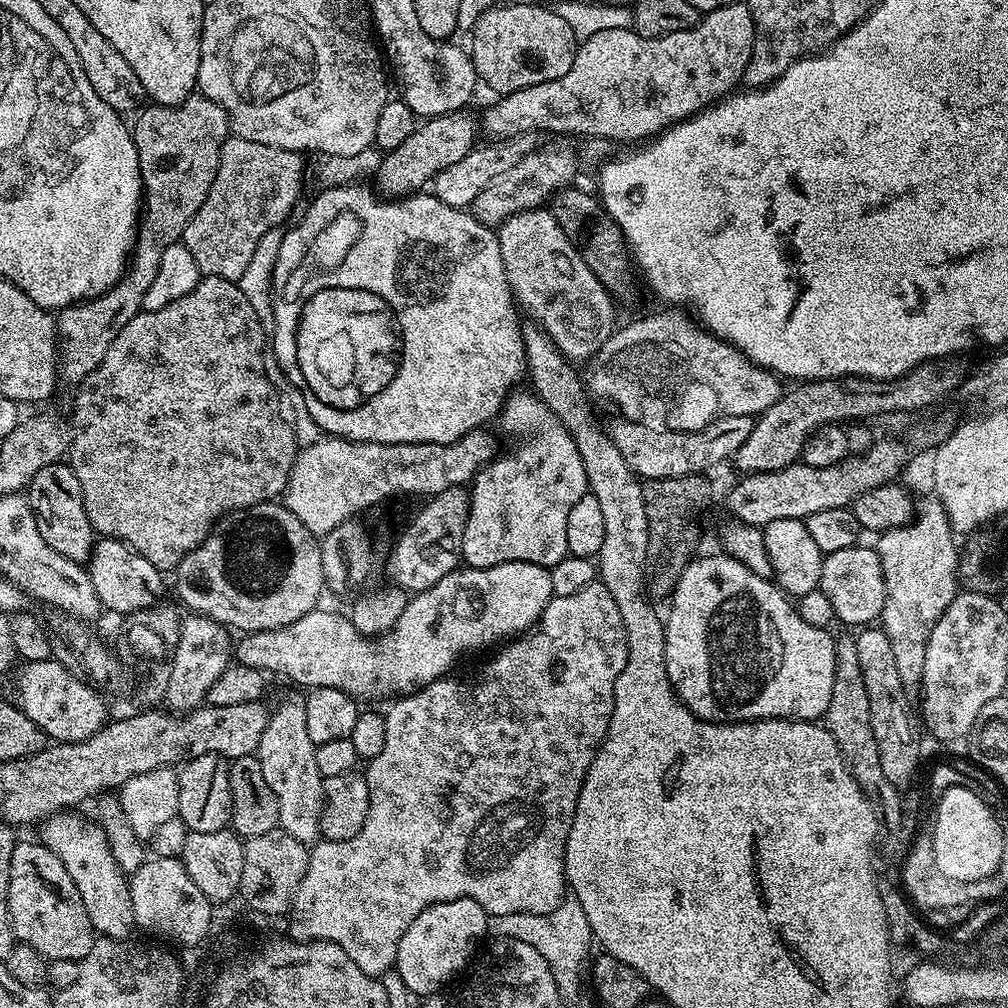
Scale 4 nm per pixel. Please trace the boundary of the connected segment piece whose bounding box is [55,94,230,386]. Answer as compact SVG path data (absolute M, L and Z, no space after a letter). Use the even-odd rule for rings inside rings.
M199 94L187 96L174 106L148 106L130 131L138 150L142 211L127 269L120 281L101 296L82 300L55 313L58 376L71 386L79 385L92 373L93 367L106 358L106 350L110 342L114 342L118 330L142 311L142 301L158 275L163 252L181 243L190 218L194 218L198 206L202 206L206 194L210 194L214 174L218 174L222 146L230 135L226 110L222 110L218 102L210 102L210 98Z

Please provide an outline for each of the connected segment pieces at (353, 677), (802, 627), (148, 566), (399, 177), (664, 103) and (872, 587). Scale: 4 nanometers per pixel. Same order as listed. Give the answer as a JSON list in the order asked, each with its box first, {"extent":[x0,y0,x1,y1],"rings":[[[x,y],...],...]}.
[{"extent":[234,562,552,702],"rings":[[[502,562],[489,568],[461,566],[446,574],[442,582],[434,582],[434,586],[426,591],[415,593],[409,599],[406,610],[402,610],[402,618],[398,618],[396,625],[382,636],[369,638],[354,627],[347,615],[317,610],[298,618],[298,622],[290,622],[290,626],[243,635],[239,644],[237,641],[235,645],[234,656],[239,663],[270,674],[277,672],[296,684],[305,684],[308,690],[342,690],[360,702],[380,700],[383,696],[399,698],[449,675],[459,656],[476,652],[479,648],[491,649],[529,631],[540,619],[552,597],[549,569],[534,562]]]},{"extent":[664,556,836,722],"rings":[[[704,556],[689,560],[684,572],[678,578],[670,593],[672,605],[664,620],[664,669],[672,683],[672,689],[680,698],[681,704],[688,707],[700,720],[713,722],[739,722],[742,720],[790,720],[819,721],[830,706],[830,690],[834,690],[834,666],[836,665],[836,641],[827,627],[819,628],[806,622],[797,612],[797,605],[772,580],[758,578],[754,570],[742,566],[733,556]]]},{"extent":[87,538,164,614],"rings":[[[100,538],[93,543],[92,557],[87,562],[88,573],[94,582],[94,591],[98,593],[101,605],[112,612],[127,614],[143,608],[150,608],[161,599],[164,592],[164,580],[160,569],[154,567],[142,554],[120,540]]]},{"extent":[375,110,478,198],"rings":[[[461,110],[425,119],[422,126],[417,127],[416,132],[406,138],[406,142],[402,142],[402,146],[398,146],[393,152],[383,153],[384,161],[376,172],[375,187],[388,198],[410,196],[427,189],[432,179],[446,170],[446,166],[454,166],[454,162],[466,158],[466,154],[470,154],[478,144],[478,120],[469,112]]]},{"extent":[482,2,754,142],"rings":[[[730,2],[718,10],[707,13],[695,28],[678,30],[674,34],[666,34],[658,38],[639,36],[631,28],[602,30],[601,33],[586,38],[577,47],[574,66],[569,72],[562,74],[562,78],[558,78],[554,82],[544,82],[538,86],[523,88],[517,92],[501,95],[497,99],[500,100],[497,104],[492,104],[485,110],[484,120],[482,116],[482,128],[483,131],[485,128],[492,135],[489,137],[492,138],[507,138],[509,136],[517,136],[523,132],[534,132],[537,134],[543,134],[543,132],[565,132],[568,136],[597,136],[595,139],[600,142],[613,142],[612,140],[640,140],[636,142],[644,142],[649,138],[659,136],[664,129],[672,127],[673,124],[681,124],[681,122],[688,120],[691,116],[697,116],[704,108],[710,107],[711,104],[717,103],[723,100],[725,96],[737,91],[738,85],[743,81],[744,71],[750,62],[750,54],[753,50],[754,18],[750,14],[747,3],[744,2],[740,2],[740,4]]]},{"extent":[819,546,886,626],"rings":[[[857,546],[827,553],[822,562],[819,589],[830,600],[833,614],[839,623],[868,626],[879,621],[886,602],[886,582],[875,547]]]}]

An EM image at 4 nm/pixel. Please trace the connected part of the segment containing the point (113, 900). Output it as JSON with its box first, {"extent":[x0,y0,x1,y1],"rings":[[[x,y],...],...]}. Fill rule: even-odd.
{"extent":[39,810,137,940],"rings":[[[61,810],[53,813],[43,821],[39,839],[66,866],[70,878],[74,878],[74,886],[78,886],[78,894],[82,894],[82,906],[86,906],[86,914],[92,923],[93,933],[99,934],[105,940],[127,940],[137,931],[134,918],[134,901],[130,899],[129,877],[114,862],[114,854],[110,854],[110,842],[95,819],[83,820],[75,816],[75,811]]]}

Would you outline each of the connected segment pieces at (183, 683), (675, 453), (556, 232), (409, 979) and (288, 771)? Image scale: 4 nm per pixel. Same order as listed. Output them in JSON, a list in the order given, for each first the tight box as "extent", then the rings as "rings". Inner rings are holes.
[{"extent":[163,614,231,713],"rings":[[[190,614],[181,621],[178,646],[175,647],[170,661],[168,685],[163,699],[163,703],[173,713],[193,712],[207,701],[210,686],[214,686],[214,682],[224,673],[231,661],[230,636],[229,629],[224,625],[214,623],[204,616]]]},{"extent":[610,416,754,480],"rings":[[[724,416],[712,424],[708,424],[701,432],[660,431],[644,422],[619,422],[610,428],[610,435],[618,450],[622,450],[622,458],[626,458],[626,466],[644,480],[661,480],[662,478],[678,478],[679,476],[695,476],[707,473],[707,468],[732,458],[751,434],[754,423],[751,416]]]},{"extent":[498,206,617,361],"rings":[[[541,206],[514,214],[499,225],[498,235],[512,299],[528,311],[527,319],[539,324],[565,358],[591,361],[617,327],[614,300],[594,270],[582,262],[562,226],[554,222],[552,211]]]},{"extent":[394,898,488,998],"rings":[[[474,898],[438,902],[422,910],[422,914],[418,914],[418,918],[414,918],[410,926],[406,926],[406,934],[402,934],[402,942],[398,942],[394,965],[394,970],[402,978],[402,982],[406,982],[413,997],[427,998],[432,993],[441,991],[442,986],[455,981],[469,967],[468,959],[479,946],[480,939],[487,934],[488,923],[488,911],[474,902]]]},{"extent":[256,703,324,845],"rings":[[[303,703],[280,704],[271,709],[266,730],[256,751],[262,767],[262,774],[278,798],[279,827],[290,838],[311,845],[321,835],[320,810],[324,802],[324,776],[318,774],[314,759],[315,742],[306,730],[306,710]]]}]

